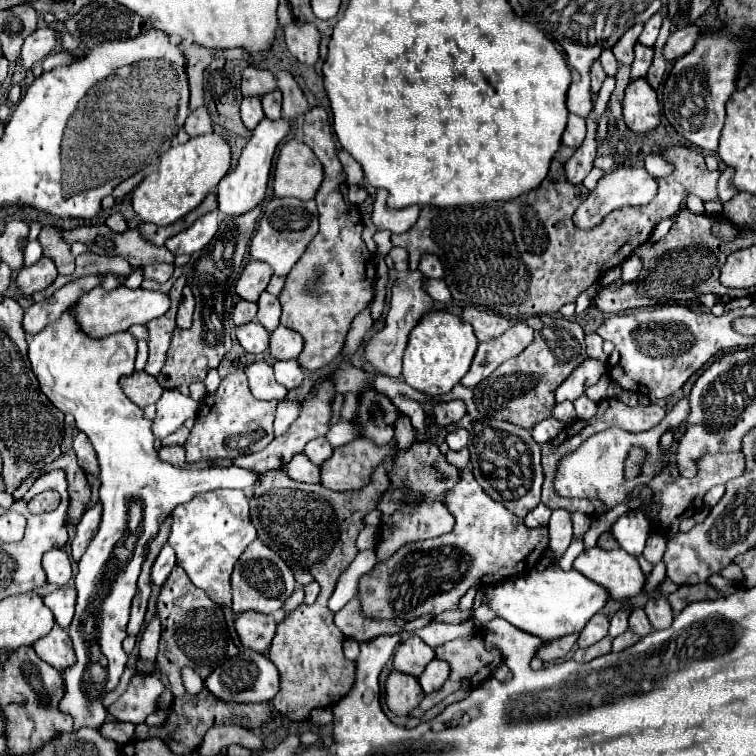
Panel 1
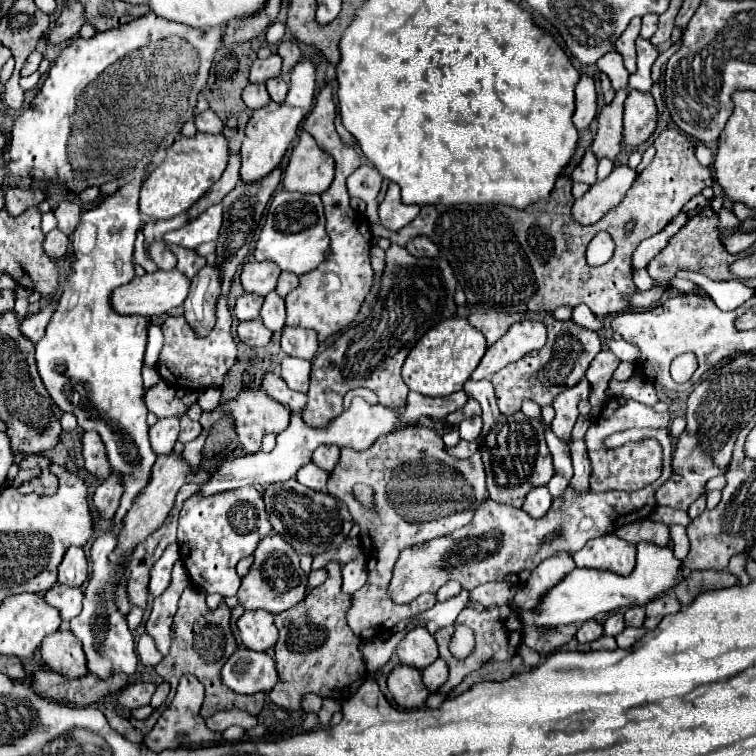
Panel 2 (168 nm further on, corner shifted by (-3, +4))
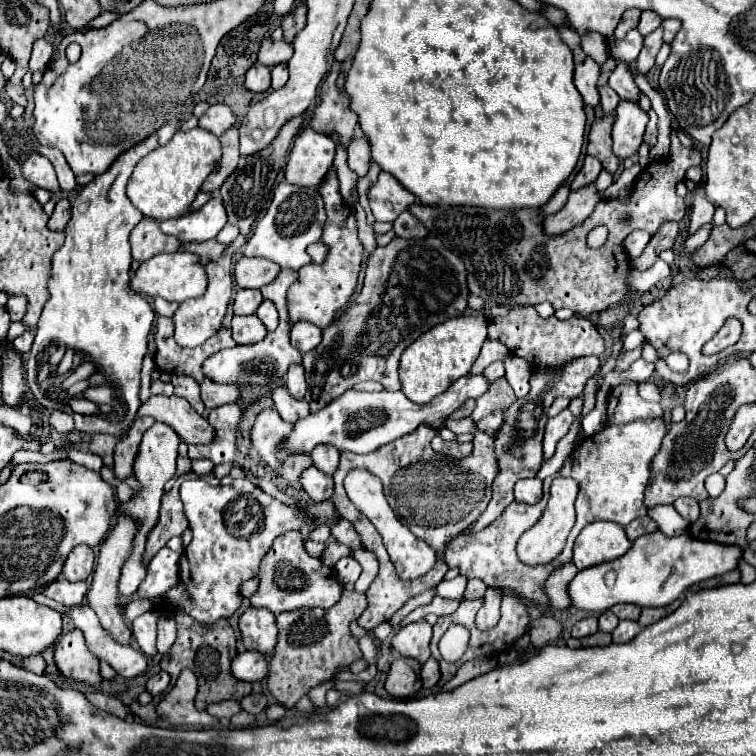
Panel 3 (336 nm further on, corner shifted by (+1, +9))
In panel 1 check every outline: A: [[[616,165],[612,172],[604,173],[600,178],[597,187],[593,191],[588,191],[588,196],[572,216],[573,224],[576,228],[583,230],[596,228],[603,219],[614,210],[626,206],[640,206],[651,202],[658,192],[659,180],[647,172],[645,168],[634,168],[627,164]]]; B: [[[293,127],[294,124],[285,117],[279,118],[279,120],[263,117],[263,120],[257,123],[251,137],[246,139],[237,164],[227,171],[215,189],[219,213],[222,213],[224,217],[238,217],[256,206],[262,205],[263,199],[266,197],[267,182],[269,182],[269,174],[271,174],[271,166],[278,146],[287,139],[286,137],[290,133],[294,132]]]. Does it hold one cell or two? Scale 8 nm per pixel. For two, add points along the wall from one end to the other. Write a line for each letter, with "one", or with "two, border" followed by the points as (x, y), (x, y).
A: one
B: one

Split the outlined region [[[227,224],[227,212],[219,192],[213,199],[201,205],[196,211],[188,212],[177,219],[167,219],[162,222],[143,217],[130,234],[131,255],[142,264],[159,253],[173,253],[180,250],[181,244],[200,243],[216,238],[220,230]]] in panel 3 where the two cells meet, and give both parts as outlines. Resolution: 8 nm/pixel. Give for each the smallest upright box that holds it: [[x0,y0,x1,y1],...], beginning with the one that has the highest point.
[[160,192,227,244],[130,217,181,264]]

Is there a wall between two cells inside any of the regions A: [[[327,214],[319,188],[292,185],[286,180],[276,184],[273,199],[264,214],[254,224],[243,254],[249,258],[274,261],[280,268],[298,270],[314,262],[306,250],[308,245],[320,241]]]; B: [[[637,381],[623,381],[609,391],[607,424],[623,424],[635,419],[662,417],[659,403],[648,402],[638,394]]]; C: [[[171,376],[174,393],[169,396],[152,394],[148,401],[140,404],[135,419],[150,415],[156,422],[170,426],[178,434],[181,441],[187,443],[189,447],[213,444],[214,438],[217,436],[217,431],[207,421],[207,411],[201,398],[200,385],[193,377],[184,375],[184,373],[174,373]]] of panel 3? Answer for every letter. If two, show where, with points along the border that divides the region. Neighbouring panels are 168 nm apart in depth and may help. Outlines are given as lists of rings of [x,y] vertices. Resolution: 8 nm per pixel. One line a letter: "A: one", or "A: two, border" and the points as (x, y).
A: one
B: one
C: two, border (172, 394), (181, 396), (200, 414), (205, 415)

